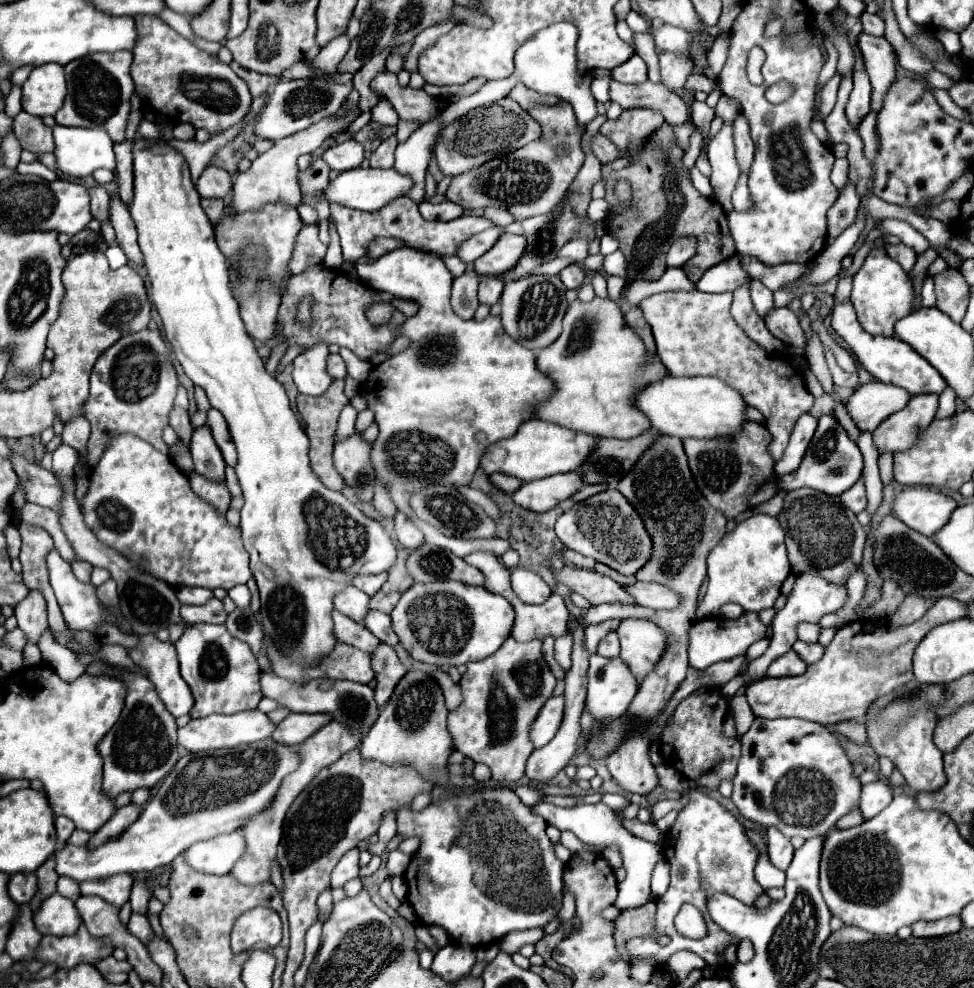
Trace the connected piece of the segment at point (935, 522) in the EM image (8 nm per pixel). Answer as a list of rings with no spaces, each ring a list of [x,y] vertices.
[[[906,488],[894,500],[894,516],[924,536],[948,524],[958,502],[930,488]]]

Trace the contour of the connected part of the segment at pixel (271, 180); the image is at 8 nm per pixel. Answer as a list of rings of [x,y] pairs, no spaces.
[[[348,110],[342,118],[324,118],[316,124],[312,124],[310,128],[298,132],[298,134],[292,134],[288,138],[282,138],[282,140],[276,140],[274,146],[260,154],[254,162],[252,162],[252,168],[244,174],[238,174],[236,180],[234,180],[234,188],[232,188],[232,196],[230,196],[230,206],[234,208],[234,212],[244,212],[244,210],[256,210],[260,208],[262,204],[266,202],[278,202],[278,200],[284,200],[286,204],[290,206],[298,206],[302,202],[302,196],[300,196],[300,188],[298,188],[298,168],[296,168],[296,158],[300,154],[308,154],[308,152],[314,152],[332,132],[338,132],[340,128],[346,128],[350,126],[360,114],[356,110]]]

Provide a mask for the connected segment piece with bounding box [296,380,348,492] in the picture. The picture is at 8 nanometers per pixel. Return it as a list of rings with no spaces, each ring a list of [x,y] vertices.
[[[334,380],[330,388],[322,396],[304,396],[298,394],[296,398],[296,408],[306,424],[306,434],[310,438],[310,466],[314,474],[320,478],[320,482],[332,490],[342,490],[344,478],[336,472],[334,462],[332,462],[332,448],[334,448],[334,434],[336,434],[336,420],[340,410],[348,404],[348,398],[344,396],[344,380]]]

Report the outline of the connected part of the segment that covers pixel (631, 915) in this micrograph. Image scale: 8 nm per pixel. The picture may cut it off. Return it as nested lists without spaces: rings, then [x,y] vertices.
[[[648,902],[640,908],[620,912],[620,916],[614,920],[614,924],[616,924],[616,932],[614,932],[616,934],[616,948],[618,948],[620,956],[624,956],[624,960],[629,963],[632,963],[634,959],[626,952],[626,942],[636,938],[636,936],[652,934],[654,914],[656,914],[656,904]]]

